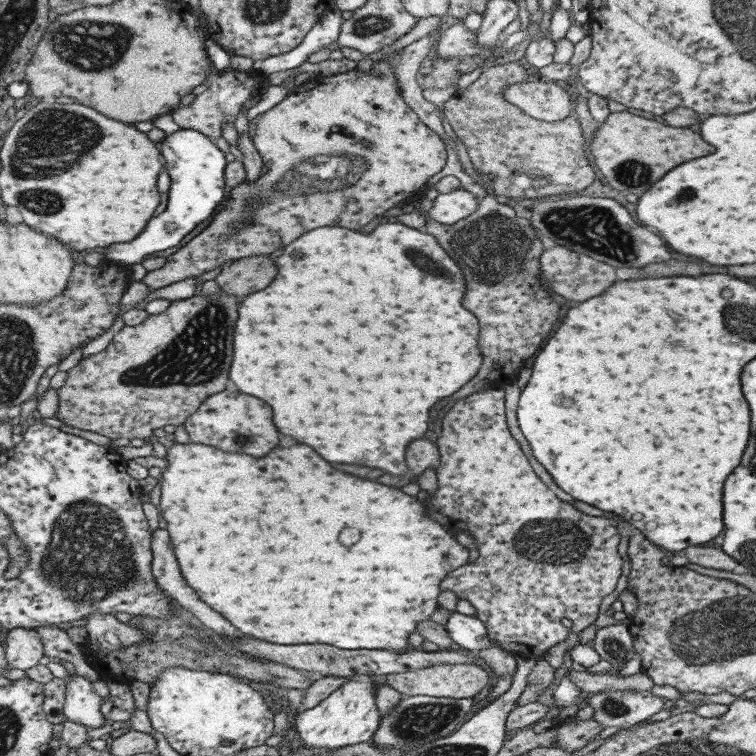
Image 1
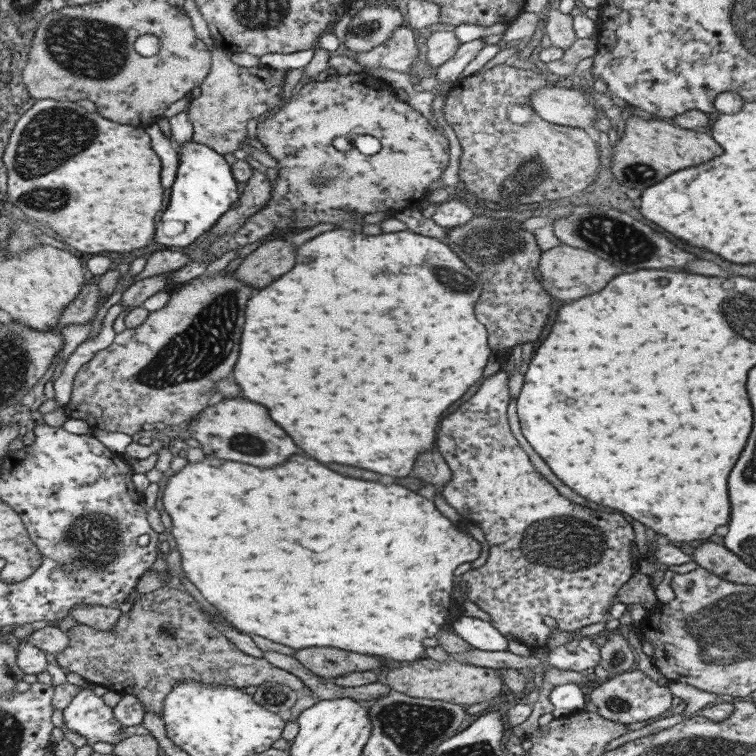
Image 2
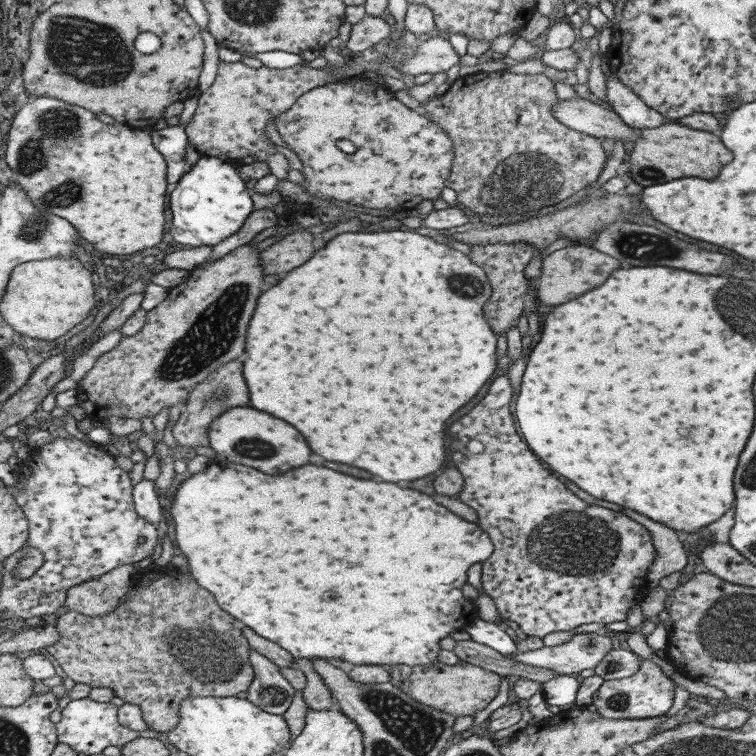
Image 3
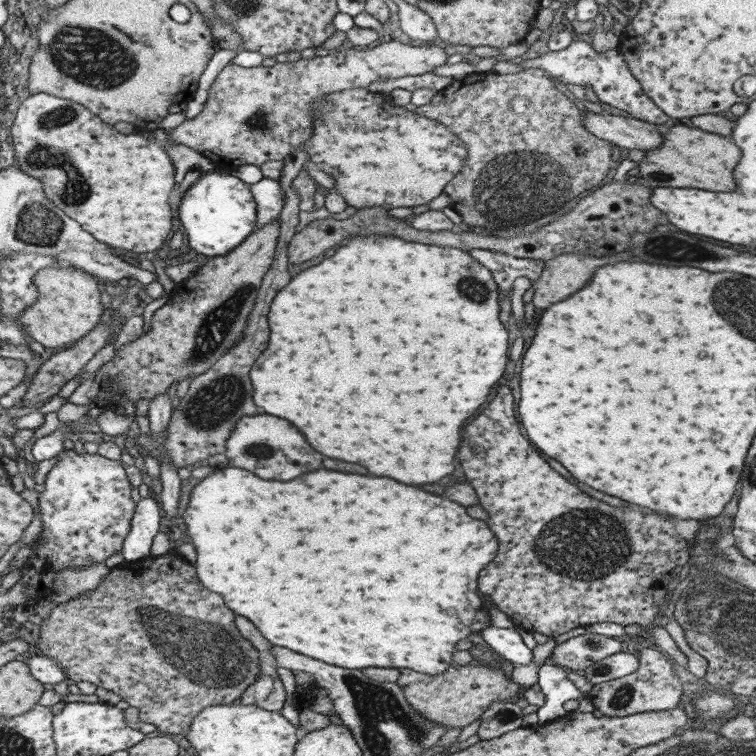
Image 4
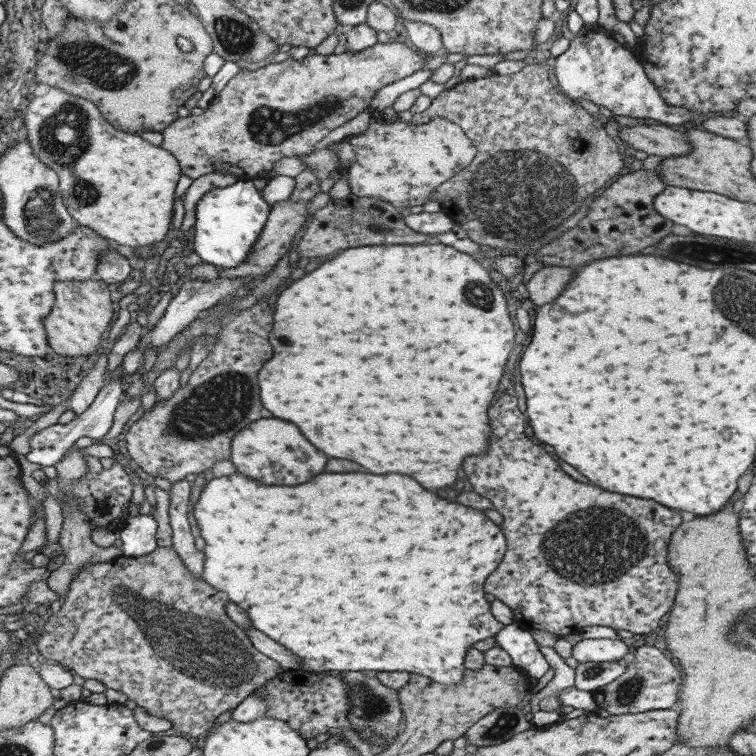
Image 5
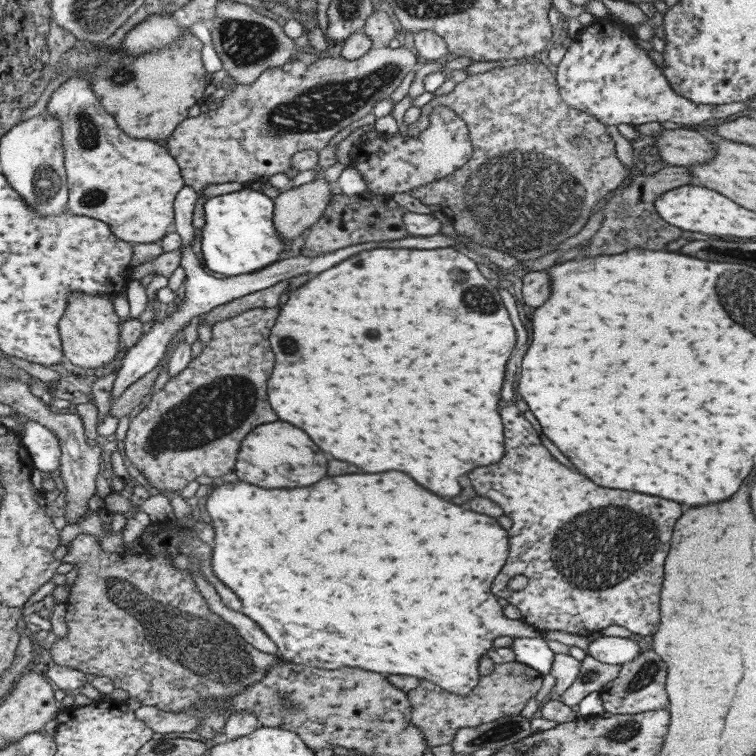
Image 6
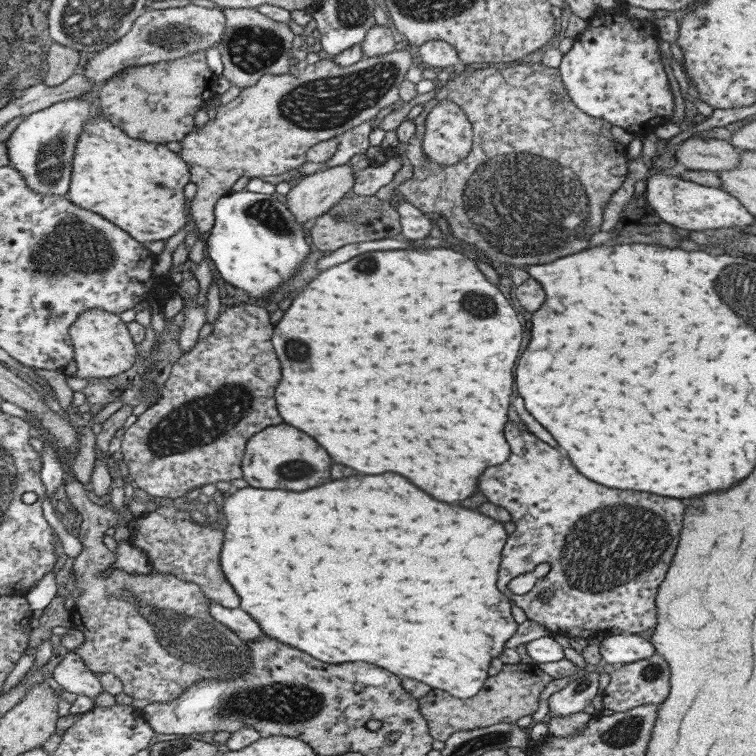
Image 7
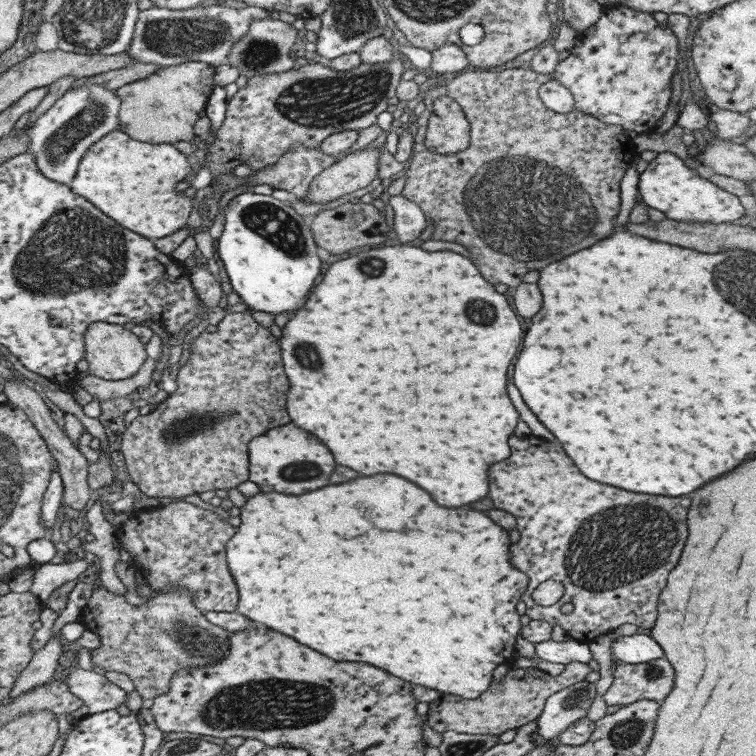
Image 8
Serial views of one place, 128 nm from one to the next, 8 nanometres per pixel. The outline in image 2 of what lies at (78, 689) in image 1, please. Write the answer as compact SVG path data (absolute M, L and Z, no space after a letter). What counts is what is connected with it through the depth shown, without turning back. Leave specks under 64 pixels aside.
M86 688L72 697L62 717L67 730L82 736L87 745L99 742L115 745L122 740L124 728L113 718L112 708Z

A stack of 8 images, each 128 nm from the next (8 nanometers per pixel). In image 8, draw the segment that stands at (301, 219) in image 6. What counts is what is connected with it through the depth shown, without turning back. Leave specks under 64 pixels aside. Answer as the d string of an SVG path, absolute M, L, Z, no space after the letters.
M384 145L339 157L315 176L307 188L307 196L301 200L323 204L365 188L377 177L377 151L382 148Z

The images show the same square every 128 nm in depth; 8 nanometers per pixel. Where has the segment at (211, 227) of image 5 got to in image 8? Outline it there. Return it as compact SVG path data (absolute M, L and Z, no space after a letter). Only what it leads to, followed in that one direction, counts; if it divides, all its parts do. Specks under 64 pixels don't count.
M251 191L231 198L223 208L223 230L217 238L217 254L233 292L255 312L276 315L303 306L321 262L309 221L286 202Z

